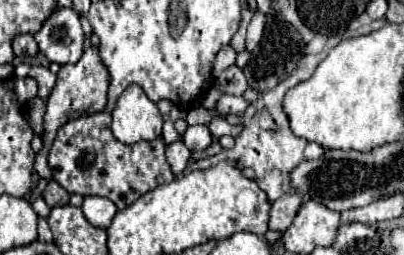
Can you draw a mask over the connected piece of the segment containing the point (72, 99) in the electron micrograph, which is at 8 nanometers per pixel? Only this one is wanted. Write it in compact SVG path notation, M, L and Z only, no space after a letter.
M88 48L82 58L76 64L64 64L58 72L56 78L56 86L50 92L48 100L46 100L46 114L44 114L44 134L42 134L42 150L36 154L34 160L34 170L40 174L40 178L50 180L52 172L48 168L48 152L50 152L50 144L54 142L54 136L58 132L58 128L62 124L66 124L72 118L78 116L88 116L94 112L102 112L106 108L106 92L108 92L108 70L102 64L100 56L98 56L98 48Z

